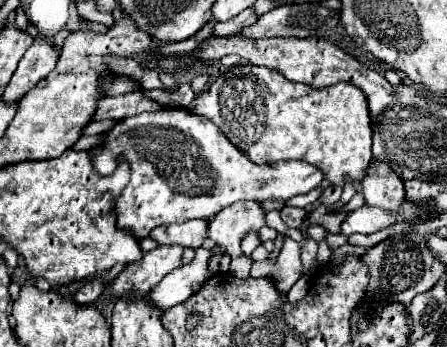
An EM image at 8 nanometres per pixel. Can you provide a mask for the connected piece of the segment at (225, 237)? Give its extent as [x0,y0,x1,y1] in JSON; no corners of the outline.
[207,201,265,279]

